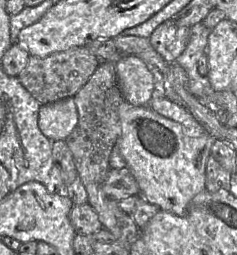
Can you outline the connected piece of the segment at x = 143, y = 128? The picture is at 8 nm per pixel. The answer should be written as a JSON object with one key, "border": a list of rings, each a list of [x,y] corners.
{"border":[[[123,101],[119,107],[119,148],[136,178],[140,195],[160,210],[185,217],[192,199],[206,190],[206,163],[216,138],[210,134],[192,136],[181,124],[153,111]]]}

